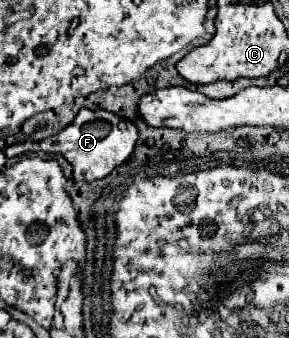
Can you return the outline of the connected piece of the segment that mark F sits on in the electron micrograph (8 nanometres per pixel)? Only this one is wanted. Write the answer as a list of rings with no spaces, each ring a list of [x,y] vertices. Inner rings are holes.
[[[81,109],[71,125],[67,125],[51,145],[53,153],[61,153],[73,165],[73,181],[95,181],[107,177],[117,165],[125,163],[137,143],[137,127],[109,111]]]

